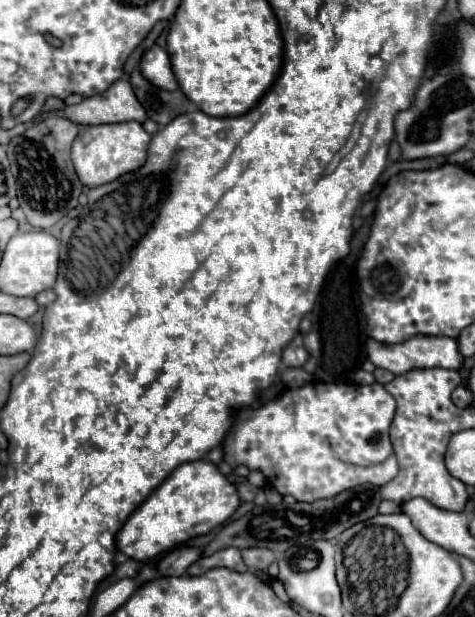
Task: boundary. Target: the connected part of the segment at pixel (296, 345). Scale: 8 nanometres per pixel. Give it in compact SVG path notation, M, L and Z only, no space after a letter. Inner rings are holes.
M298 333L286 347L282 353L282 363L288 367L302 367L308 359L308 351L302 345L302 335Z

